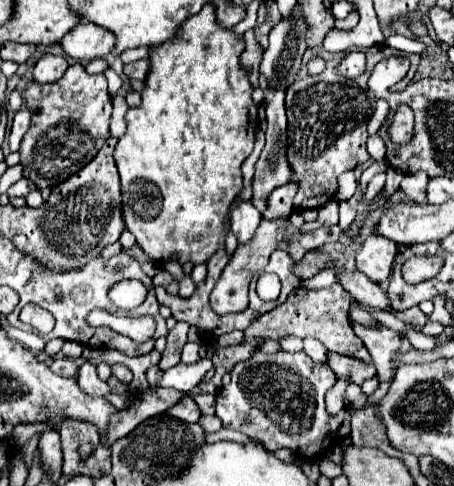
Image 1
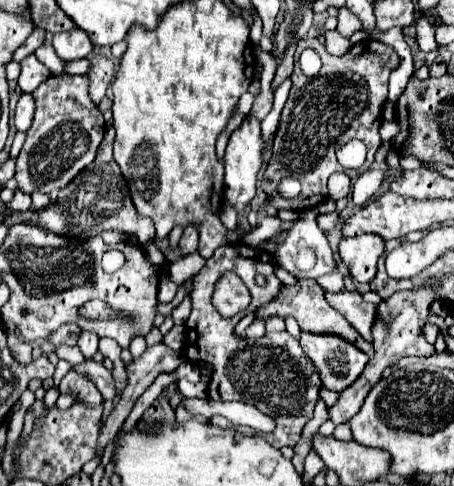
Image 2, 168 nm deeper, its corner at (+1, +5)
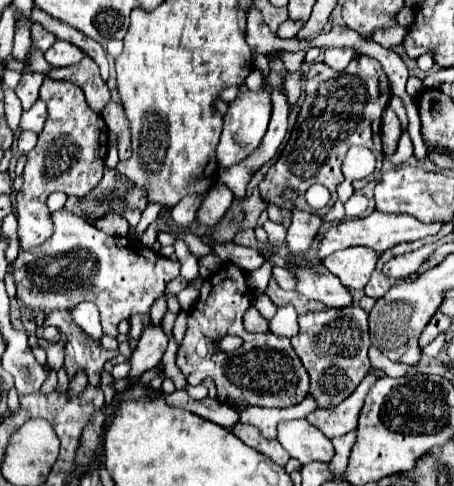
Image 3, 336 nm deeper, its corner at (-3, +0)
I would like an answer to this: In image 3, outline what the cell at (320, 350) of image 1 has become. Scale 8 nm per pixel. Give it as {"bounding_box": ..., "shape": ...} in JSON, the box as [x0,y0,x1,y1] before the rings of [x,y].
{"bounding_box":[268,305,298,337],"shape":[[[284,305],[278,307],[276,315],[268,321],[270,333],[280,335],[280,337],[294,337],[294,333],[298,333],[298,315],[294,311],[292,305]]]}

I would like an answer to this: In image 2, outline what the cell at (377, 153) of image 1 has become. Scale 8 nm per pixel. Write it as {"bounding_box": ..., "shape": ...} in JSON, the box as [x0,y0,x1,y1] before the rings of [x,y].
{"bounding_box":[380,120,400,142],"shape":[[[392,120],[392,122],[382,122],[380,138],[382,138],[384,142],[390,142],[390,138],[392,138],[392,136],[396,136],[398,132],[400,132],[400,126],[398,126],[398,122],[396,122],[396,120]]]}

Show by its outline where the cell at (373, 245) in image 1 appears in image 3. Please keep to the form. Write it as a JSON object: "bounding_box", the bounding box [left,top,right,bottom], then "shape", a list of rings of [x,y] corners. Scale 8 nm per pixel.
{"bounding_box":[322,247,378,291],"shape":[[[350,247],[332,253],[322,261],[322,265],[332,275],[336,275],[342,281],[342,285],[346,285],[346,289],[354,291],[354,289],[364,289],[376,267],[376,261],[378,261],[378,253],[374,253],[372,249]]]}

